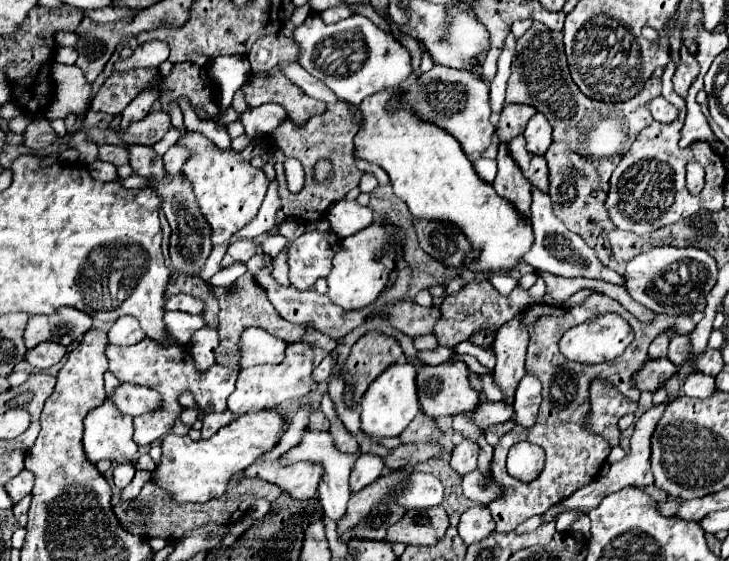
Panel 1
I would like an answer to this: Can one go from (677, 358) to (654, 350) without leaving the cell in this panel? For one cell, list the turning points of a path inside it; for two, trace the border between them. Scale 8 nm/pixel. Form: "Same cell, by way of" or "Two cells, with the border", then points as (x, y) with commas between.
Two cells, with the border (668, 358), (668, 347), (671, 343), (671, 338), (673, 336), (678, 335)

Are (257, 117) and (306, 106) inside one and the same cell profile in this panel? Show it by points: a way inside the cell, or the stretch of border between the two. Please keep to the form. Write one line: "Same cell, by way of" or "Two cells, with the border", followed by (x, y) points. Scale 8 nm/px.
Two cells, with the border (249, 108), (258, 108), (259, 106), (262, 106), (266, 103), (280, 104), (286, 110), (288, 119)

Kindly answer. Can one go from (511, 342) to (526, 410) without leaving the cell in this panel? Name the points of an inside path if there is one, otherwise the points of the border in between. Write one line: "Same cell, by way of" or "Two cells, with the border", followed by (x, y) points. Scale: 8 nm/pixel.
Two cells, with the border (512, 406), (515, 399), (515, 392), (519, 387), (519, 382), (521, 382), (523, 376), (525, 376), (526, 373)

